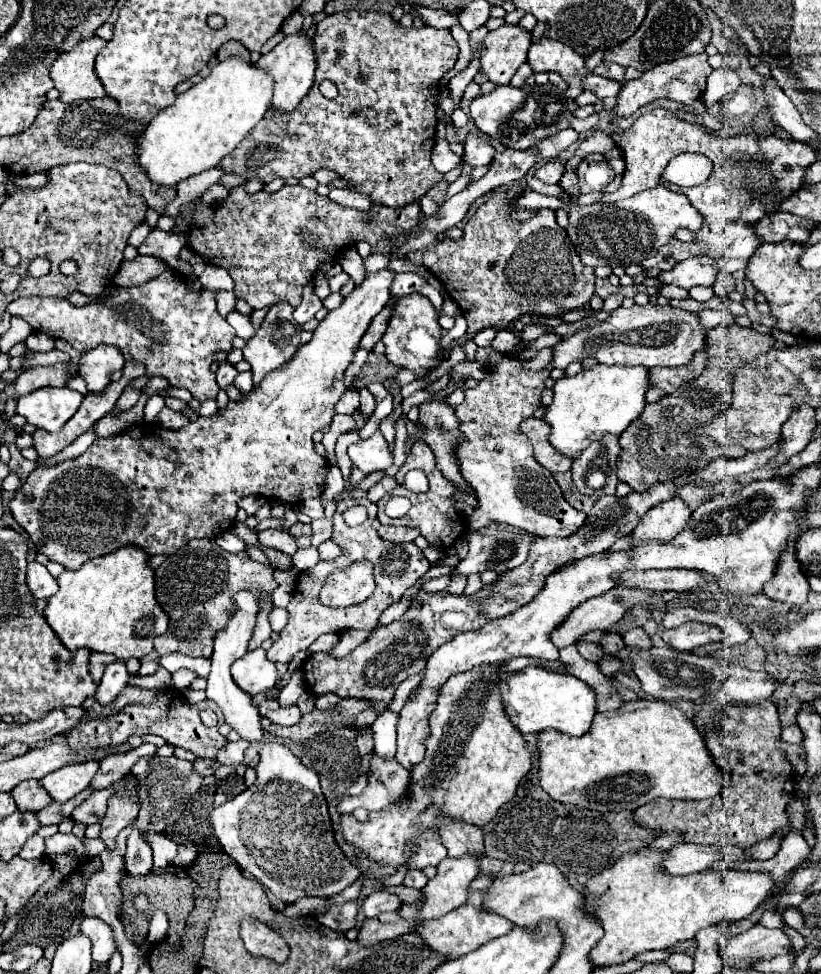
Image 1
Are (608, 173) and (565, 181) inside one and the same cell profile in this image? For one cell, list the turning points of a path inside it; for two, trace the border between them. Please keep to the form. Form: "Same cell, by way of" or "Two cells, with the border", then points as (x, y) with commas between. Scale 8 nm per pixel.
Two cells, with the border (575, 170), (578, 177), (580, 195)

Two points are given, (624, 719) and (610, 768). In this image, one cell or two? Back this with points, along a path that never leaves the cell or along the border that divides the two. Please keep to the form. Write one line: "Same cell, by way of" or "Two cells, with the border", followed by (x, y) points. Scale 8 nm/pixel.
Same cell, by way of (612, 744)

